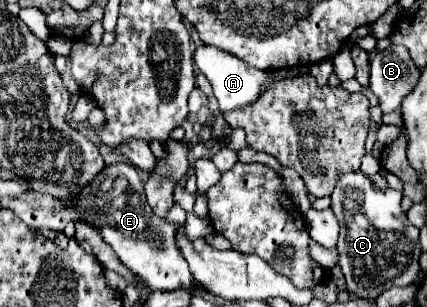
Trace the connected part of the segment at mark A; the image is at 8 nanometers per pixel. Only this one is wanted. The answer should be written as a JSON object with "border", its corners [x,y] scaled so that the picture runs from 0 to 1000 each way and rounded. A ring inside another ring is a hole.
{"border":[[[471,147],[457,160],[457,179],[452,179],[466,231],[494,264],[499,277],[499,309],[508,316],[508,336],[513,336],[513,355],[518,368],[532,368],[532,362],[550,362],[550,355],[564,355],[583,336],[593,336],[593,322],[602,322],[611,309],[611,296],[621,296],[621,283],[630,270],[649,270],[658,257],[677,257],[691,244],[691,231],[672,231],[672,225],[653,225],[653,231],[611,231],[611,225],[597,225],[597,218],[583,218],[574,212],[564,192],[527,173],[527,166],[513,166],[504,153],[485,153],[485,147]]]}

